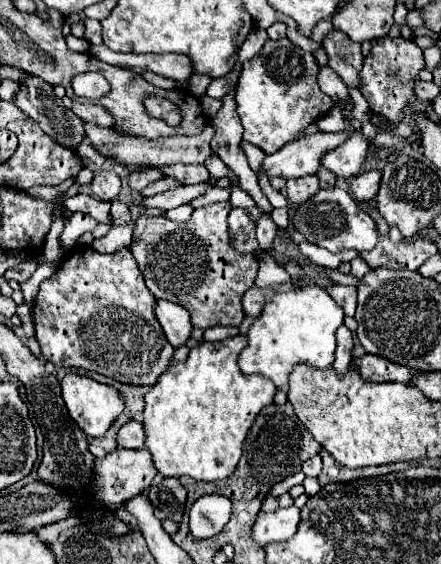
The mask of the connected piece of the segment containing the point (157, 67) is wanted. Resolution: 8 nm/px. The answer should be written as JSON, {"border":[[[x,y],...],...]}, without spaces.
{"border":[[[97,45],[91,47],[91,55],[95,55],[97,59],[115,65],[115,67],[123,67],[129,71],[137,71],[137,73],[157,73],[161,77],[169,77],[179,81],[181,87],[187,87],[187,81],[191,77],[191,61],[187,61],[187,57],[177,55],[177,53],[165,53],[165,55],[157,55],[157,53],[115,53],[111,49],[107,49],[105,45]]]}

